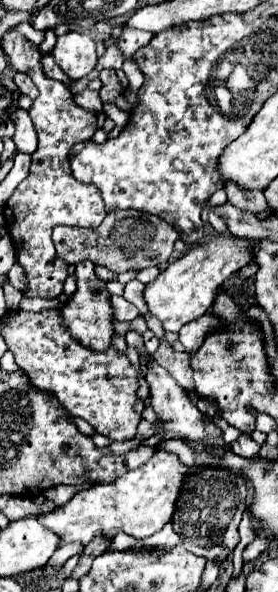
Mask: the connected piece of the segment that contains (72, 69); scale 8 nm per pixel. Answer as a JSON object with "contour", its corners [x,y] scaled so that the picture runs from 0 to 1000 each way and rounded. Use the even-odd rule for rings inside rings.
{"contour":[[[241,56],[205,63],[205,76],[191,83],[198,106],[255,130],[291,133],[327,123],[349,106],[342,69],[299,56]]]}

